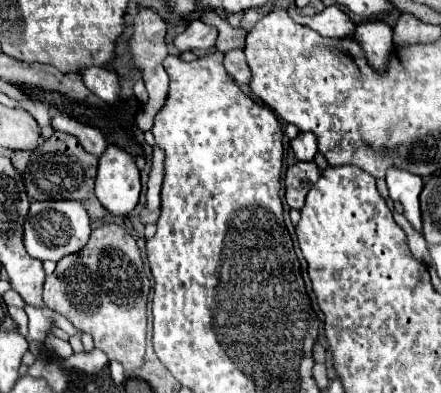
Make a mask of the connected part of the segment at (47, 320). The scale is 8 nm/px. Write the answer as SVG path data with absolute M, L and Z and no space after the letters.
M27 305L25 307L25 313L29 317L29 333L27 333L27 341L45 341L45 337L49 335L49 331L53 327L73 335L75 333L75 327L63 317L63 315L57 315L55 311L49 311L47 307L43 309L37 309L37 307L31 307Z

